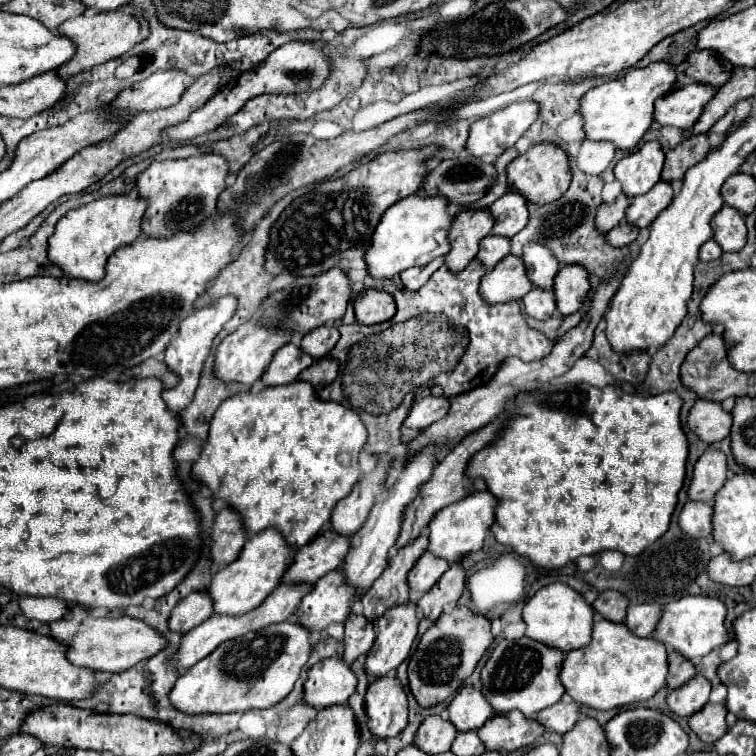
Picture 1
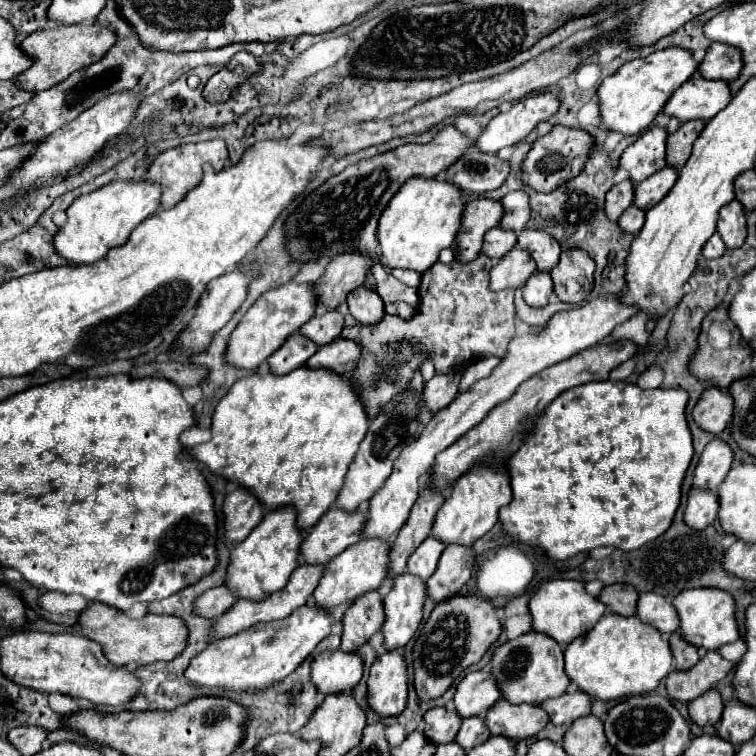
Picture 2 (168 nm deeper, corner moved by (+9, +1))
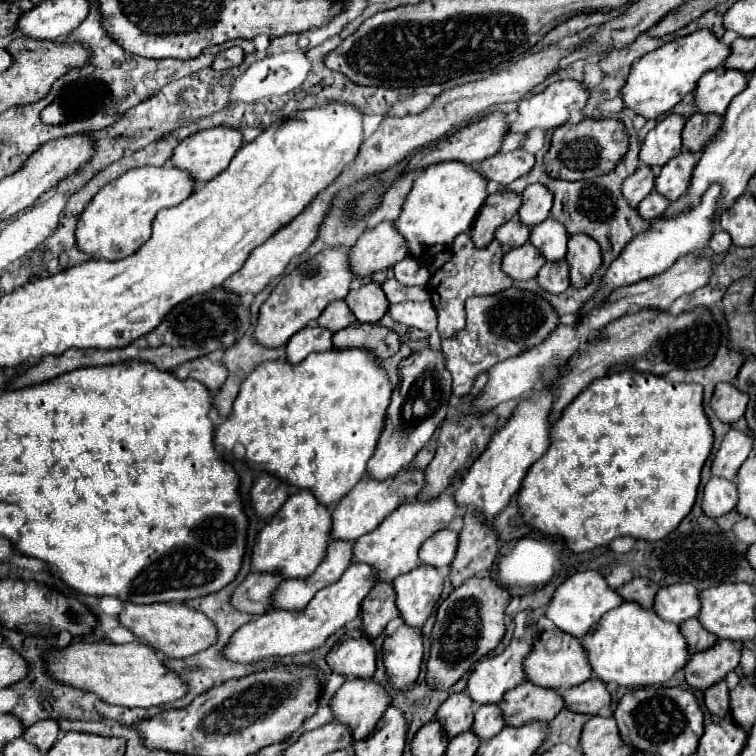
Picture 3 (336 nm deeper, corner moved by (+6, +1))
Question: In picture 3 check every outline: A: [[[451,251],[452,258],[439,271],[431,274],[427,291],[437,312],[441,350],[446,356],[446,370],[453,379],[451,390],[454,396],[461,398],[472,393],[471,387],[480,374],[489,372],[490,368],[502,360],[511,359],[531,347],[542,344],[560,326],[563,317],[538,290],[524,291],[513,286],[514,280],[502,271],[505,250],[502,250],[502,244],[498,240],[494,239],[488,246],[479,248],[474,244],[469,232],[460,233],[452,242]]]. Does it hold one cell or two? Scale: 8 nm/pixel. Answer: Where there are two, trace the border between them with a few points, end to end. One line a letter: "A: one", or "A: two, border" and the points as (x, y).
A: two, border (512, 286), (493, 294), (472, 295), (464, 304), (463, 328), (451, 336), (441, 338)

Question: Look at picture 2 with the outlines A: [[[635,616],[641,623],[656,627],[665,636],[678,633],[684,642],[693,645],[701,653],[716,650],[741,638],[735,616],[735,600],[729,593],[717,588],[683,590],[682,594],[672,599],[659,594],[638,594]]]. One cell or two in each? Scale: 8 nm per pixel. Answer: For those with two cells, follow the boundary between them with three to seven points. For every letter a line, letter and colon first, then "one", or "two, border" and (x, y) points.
A: two, border (671, 599), (678, 619), (676, 631)

